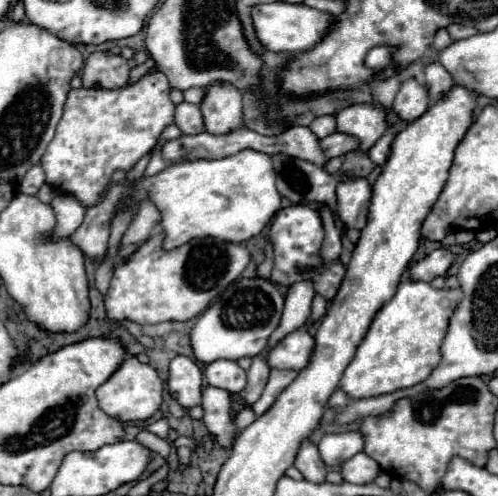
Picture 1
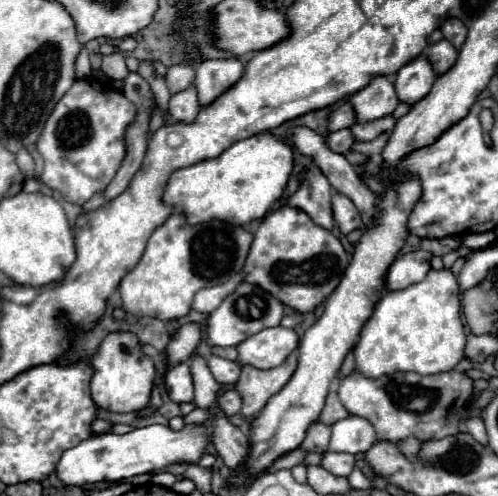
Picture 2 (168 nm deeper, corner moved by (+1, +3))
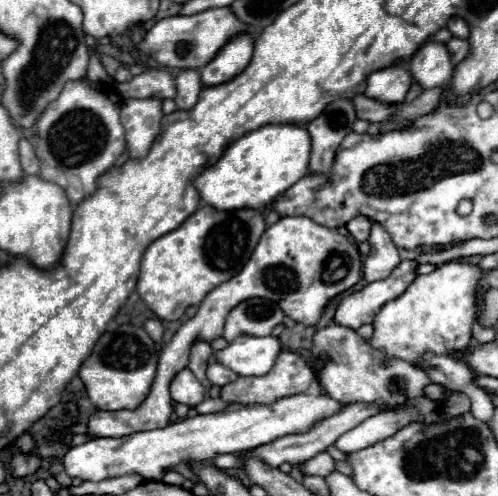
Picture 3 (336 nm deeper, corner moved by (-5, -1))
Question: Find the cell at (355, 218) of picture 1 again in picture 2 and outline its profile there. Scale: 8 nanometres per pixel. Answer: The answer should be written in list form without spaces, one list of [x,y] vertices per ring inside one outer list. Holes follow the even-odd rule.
[[[338,192],[332,194],[332,214],[334,214],[334,222],[342,234],[350,234],[352,230],[362,226],[362,218],[360,218],[360,212],[354,206],[354,202],[348,196],[342,196]]]

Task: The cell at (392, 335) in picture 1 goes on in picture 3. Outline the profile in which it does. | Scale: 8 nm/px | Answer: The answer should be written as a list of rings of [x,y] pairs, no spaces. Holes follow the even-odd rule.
[[[464,262],[440,264],[434,272],[418,276],[402,296],[384,304],[374,316],[370,346],[384,354],[384,362],[400,358],[412,366],[426,368],[424,354],[464,352],[472,340],[472,322],[478,316],[476,284],[482,270]]]

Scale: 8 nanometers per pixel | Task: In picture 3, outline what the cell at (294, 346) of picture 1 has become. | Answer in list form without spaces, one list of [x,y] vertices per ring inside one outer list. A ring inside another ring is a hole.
[[[238,336],[224,350],[216,352],[216,360],[238,376],[264,376],[276,364],[282,342],[276,336]]]

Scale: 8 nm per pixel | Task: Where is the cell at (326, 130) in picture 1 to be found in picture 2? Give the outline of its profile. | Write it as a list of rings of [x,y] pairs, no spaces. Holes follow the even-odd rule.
[[[344,102],[330,114],[328,128],[330,128],[330,132],[336,132],[340,128],[350,128],[354,122],[356,122],[356,112],[350,102]]]

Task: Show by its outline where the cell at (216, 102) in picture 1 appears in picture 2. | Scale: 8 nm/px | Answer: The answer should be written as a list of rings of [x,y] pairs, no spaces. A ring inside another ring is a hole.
[[[238,58],[200,62],[196,66],[196,78],[194,78],[200,106],[210,104],[226,88],[230,88],[230,84],[236,84],[242,72],[244,72],[244,64]]]

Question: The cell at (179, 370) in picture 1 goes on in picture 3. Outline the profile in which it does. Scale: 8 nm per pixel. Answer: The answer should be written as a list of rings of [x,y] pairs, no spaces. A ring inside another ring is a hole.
[[[184,368],[174,376],[170,384],[170,394],[174,402],[194,408],[204,400],[204,386],[198,382],[198,378],[188,368]]]

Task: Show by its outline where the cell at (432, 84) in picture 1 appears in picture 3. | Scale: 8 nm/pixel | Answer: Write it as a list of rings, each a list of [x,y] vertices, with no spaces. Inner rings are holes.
[[[450,38],[450,42],[446,44],[446,48],[448,48],[450,56],[452,56],[452,64],[456,66],[456,64],[460,64],[460,62],[466,58],[466,54],[468,54],[468,50],[470,50],[470,44],[468,44],[468,40]]]

